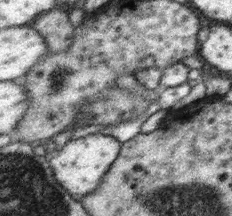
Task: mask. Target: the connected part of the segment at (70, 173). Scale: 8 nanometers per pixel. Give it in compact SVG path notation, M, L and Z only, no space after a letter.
M101 131L95 134L68 140L60 151L50 159L57 181L76 197L83 197L92 193L98 186L113 163L121 156L123 143L116 137L104 135Z

